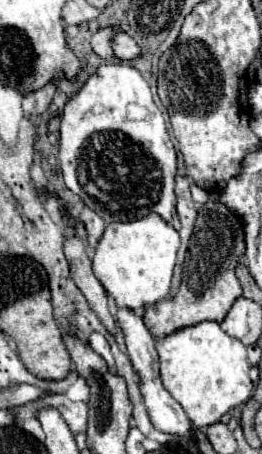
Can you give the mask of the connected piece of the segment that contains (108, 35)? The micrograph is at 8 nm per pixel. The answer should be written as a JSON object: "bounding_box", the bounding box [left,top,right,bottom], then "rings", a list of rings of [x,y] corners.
{"bounding_box":[90,27,118,59],"rings":[[[100,27],[100,29],[92,35],[90,43],[92,43],[92,49],[94,49],[96,55],[100,55],[100,57],[104,57],[104,59],[112,59],[112,57],[114,57],[112,37],[114,37],[116,31],[118,31],[118,27]]]}

